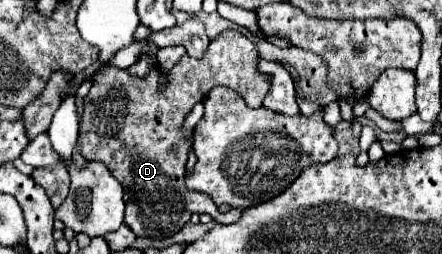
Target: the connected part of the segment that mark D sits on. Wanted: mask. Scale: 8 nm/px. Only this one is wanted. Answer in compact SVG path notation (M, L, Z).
M228 29L210 41L204 59L194 59L190 55L180 57L168 73L164 91L158 91L158 81L162 77L158 69L146 79L132 77L126 69L118 67L106 67L98 73L86 95L78 141L82 145L82 155L88 161L110 165L114 177L124 185L124 225L138 237L170 237L190 221L192 213L208 213L220 223L234 223L240 219L240 209L232 209L228 215L220 213L206 193L192 191L184 185L184 167L192 149L192 139L184 135L182 125L192 107L218 85L234 89L250 107L262 107L270 81L268 75L256 69L256 61L256 45L242 33Z

